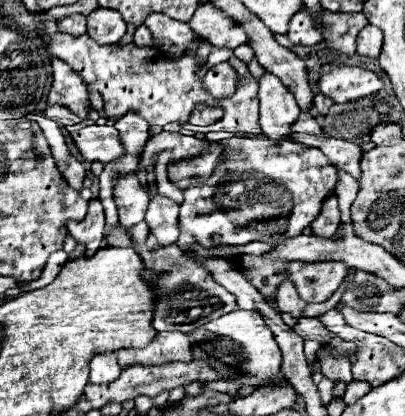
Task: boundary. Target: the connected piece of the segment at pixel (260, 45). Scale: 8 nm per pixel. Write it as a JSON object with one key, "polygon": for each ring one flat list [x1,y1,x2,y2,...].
{"polygon":[[252,16,246,22,240,20,240,24,248,32,250,46,254,48,256,58,264,70,280,78,280,82,294,94,302,112,310,112,314,94,308,82,308,68,304,60,298,58,292,50,280,46,260,18]]}

